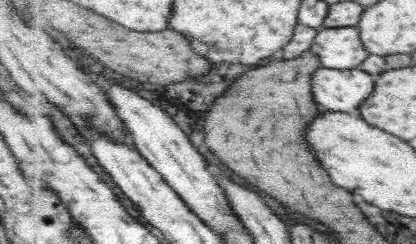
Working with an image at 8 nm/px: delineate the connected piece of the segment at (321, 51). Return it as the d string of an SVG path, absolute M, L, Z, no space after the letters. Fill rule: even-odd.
M359 26L324 28L311 48L326 68L348 70L360 67L373 56L362 41Z

